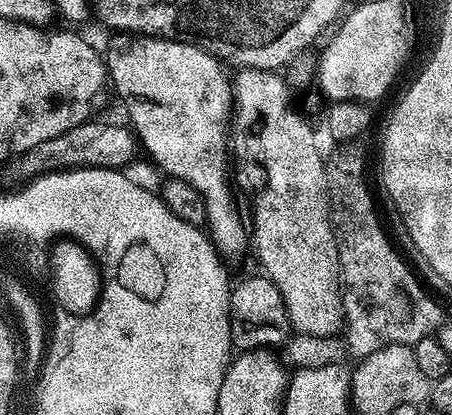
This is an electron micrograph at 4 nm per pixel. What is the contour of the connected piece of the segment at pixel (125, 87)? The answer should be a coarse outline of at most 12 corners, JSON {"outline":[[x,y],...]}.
{"outline":[[115,34],[105,72],[138,143],[201,194],[220,257],[249,248],[233,84],[192,44]]}

